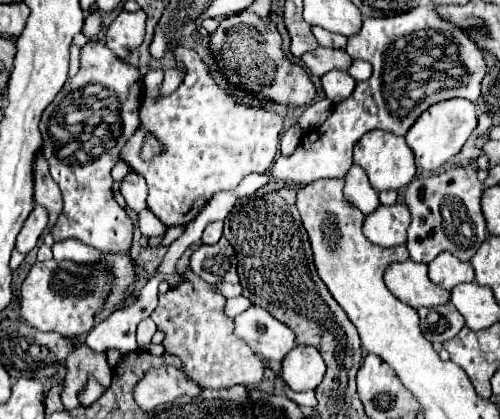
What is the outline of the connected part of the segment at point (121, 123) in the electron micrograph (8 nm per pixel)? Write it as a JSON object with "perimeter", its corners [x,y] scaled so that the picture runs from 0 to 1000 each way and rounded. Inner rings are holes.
{"perimeter":[[[176,98],[160,117],[160,169],[136,208],[108,232],[80,284],[84,370],[92,375],[100,418],[116,437],[128,475],[128,504],[100,547],[108,575],[144,566],[220,604],[260,599],[264,527],[224,475],[220,403],[236,389],[236,356],[244,356],[256,327],[284,298],[276,279],[280,222],[284,189],[264,150],[236,141],[200,98]]]}

